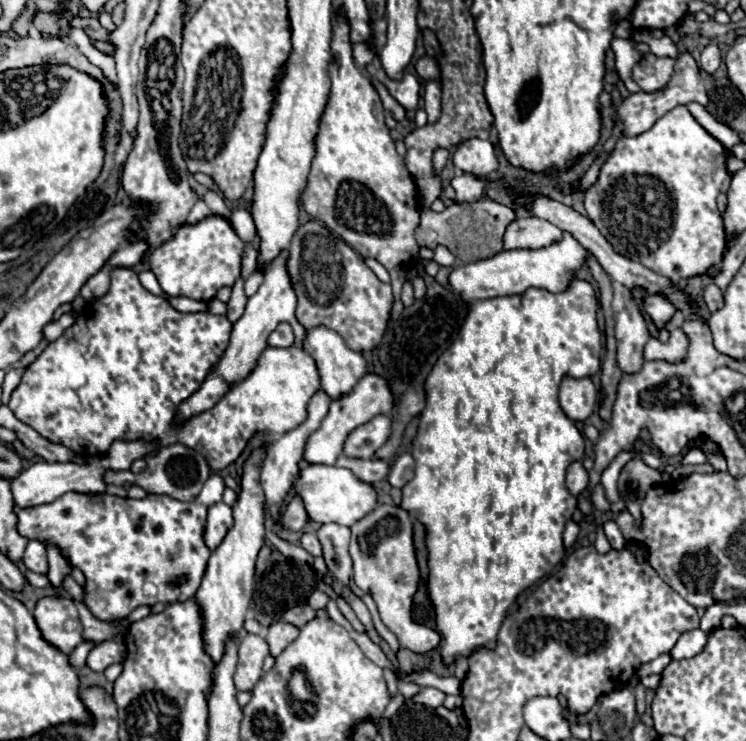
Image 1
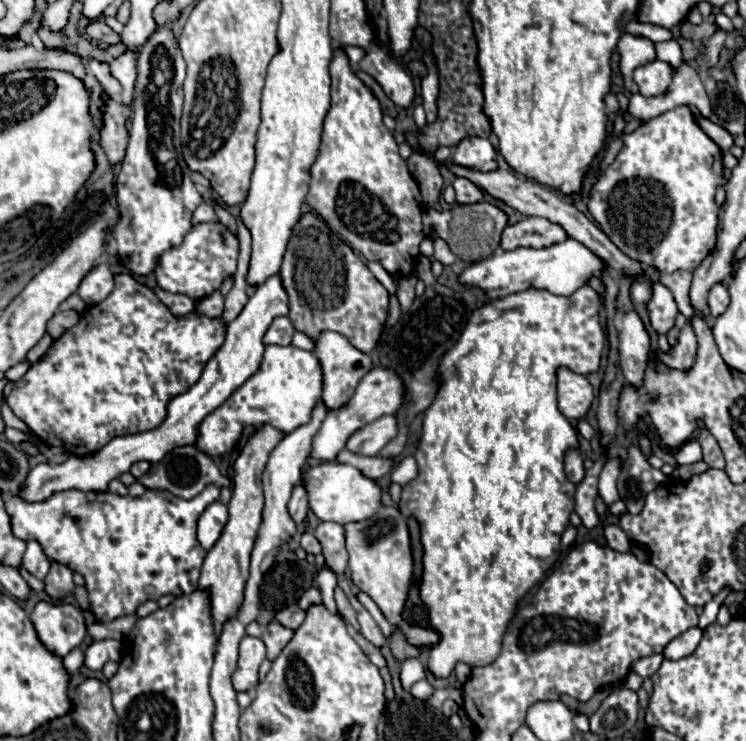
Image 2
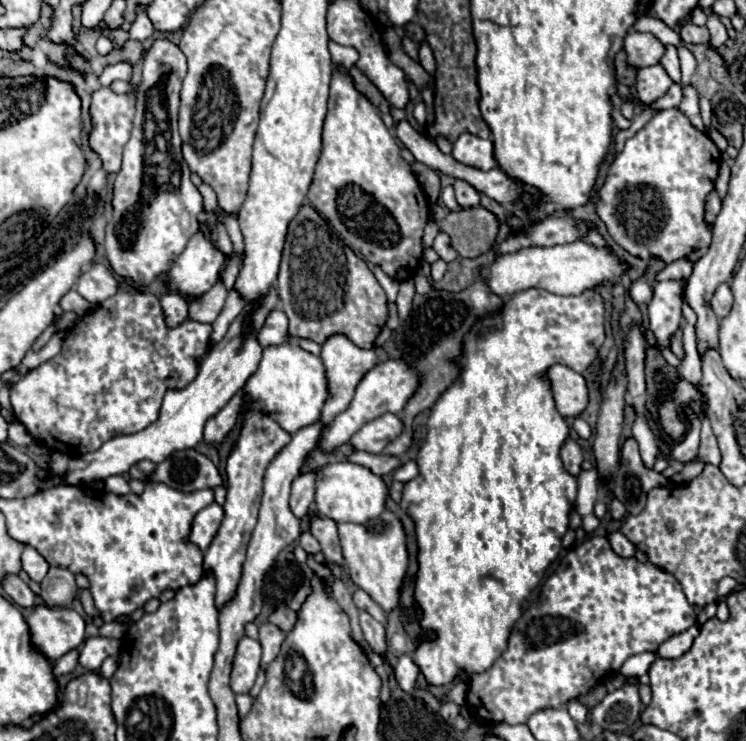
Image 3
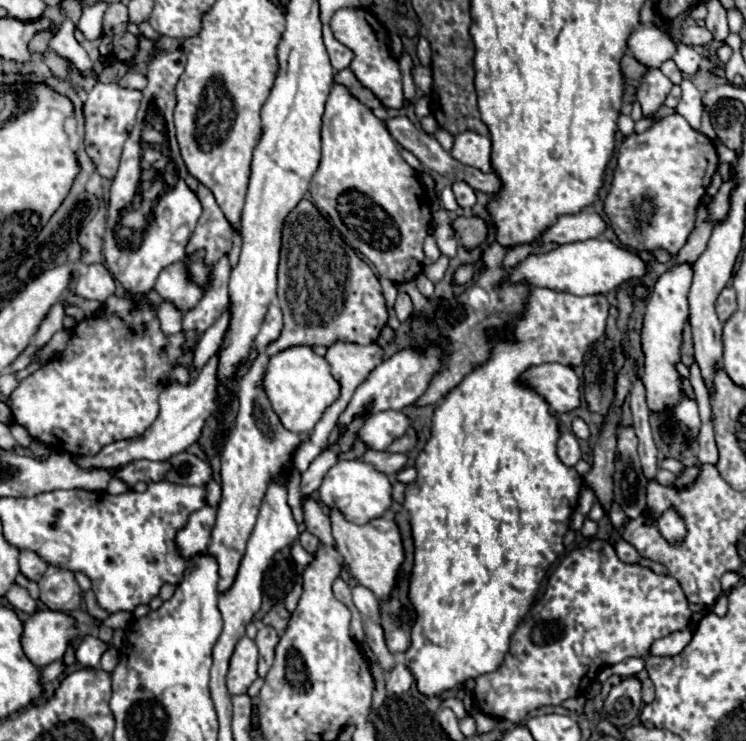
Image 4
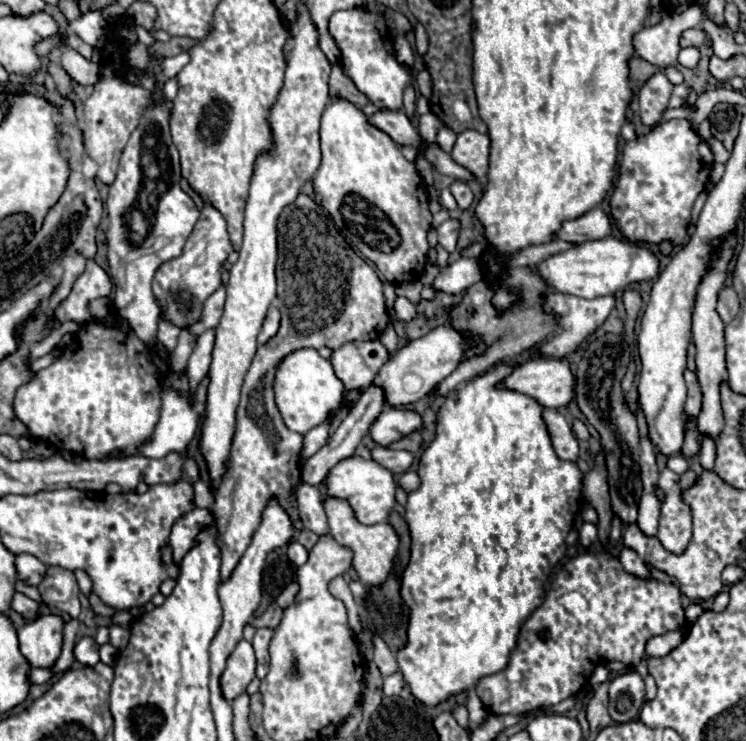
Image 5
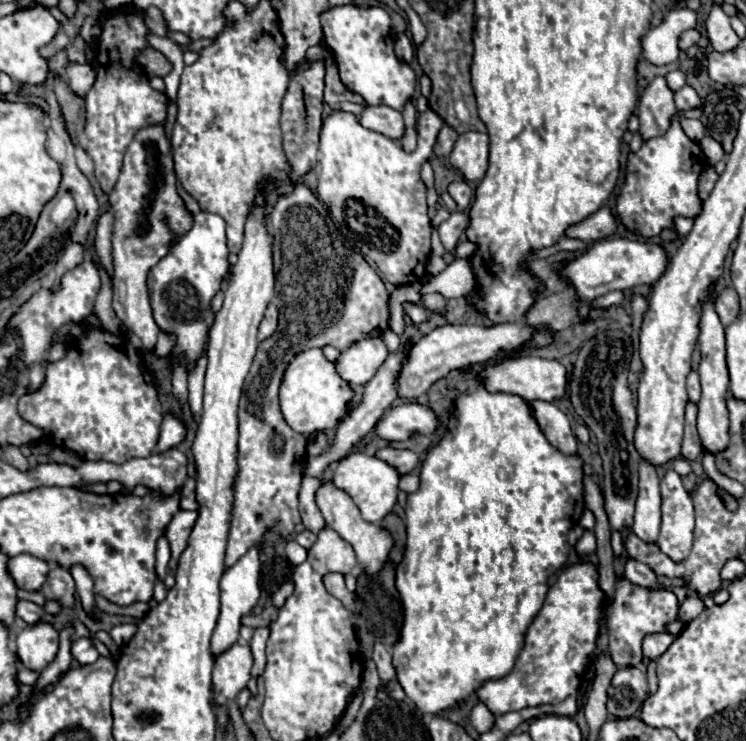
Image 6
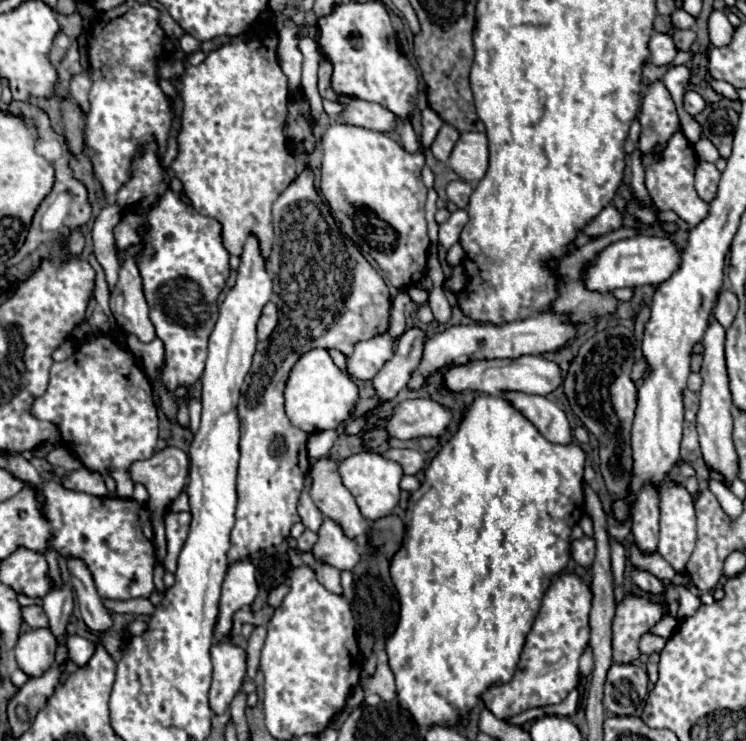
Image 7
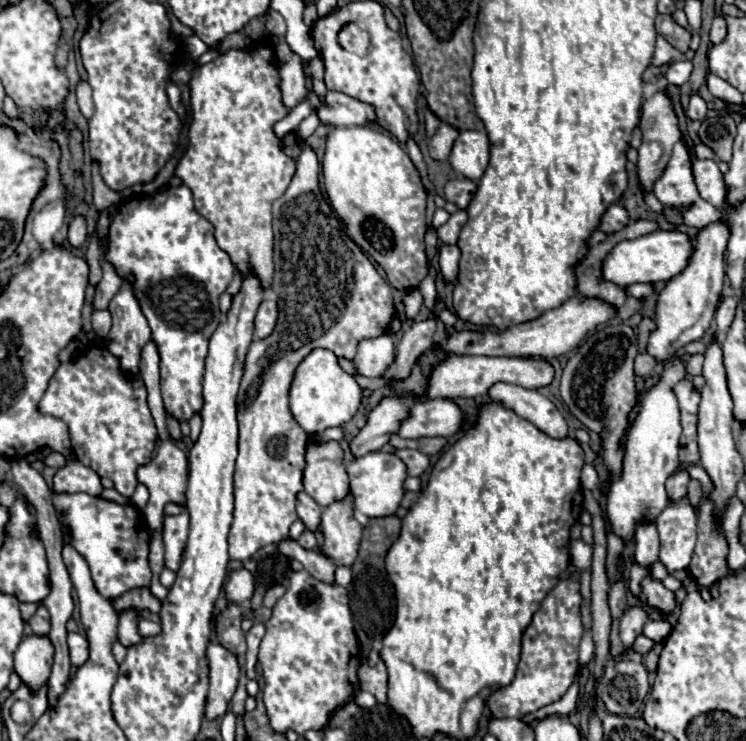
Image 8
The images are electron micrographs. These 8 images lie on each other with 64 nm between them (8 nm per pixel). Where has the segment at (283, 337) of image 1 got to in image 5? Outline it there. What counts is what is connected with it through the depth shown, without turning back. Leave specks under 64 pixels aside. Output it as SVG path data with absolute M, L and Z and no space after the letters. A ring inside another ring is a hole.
M270 306L266 320L264 320L264 326L258 334L258 344L266 344L272 336L276 336L278 328L280 328L280 310L276 306Z

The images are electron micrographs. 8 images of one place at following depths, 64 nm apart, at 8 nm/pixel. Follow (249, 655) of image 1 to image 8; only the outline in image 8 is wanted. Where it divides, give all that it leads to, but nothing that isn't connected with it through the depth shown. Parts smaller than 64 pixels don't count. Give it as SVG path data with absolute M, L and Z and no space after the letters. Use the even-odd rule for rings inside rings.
M212 642L208 646L208 660L210 688L206 700L206 718L222 718L228 712L228 704L238 688L240 664L238 656L220 642Z

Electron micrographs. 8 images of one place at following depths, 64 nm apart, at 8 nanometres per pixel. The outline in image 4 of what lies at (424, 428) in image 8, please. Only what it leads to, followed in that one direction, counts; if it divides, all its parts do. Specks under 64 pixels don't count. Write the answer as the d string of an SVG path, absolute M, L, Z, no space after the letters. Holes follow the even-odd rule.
M376 412L364 420L362 428L358 430L358 440L372 450L384 450L388 444L400 438L408 426L410 420L402 412Z

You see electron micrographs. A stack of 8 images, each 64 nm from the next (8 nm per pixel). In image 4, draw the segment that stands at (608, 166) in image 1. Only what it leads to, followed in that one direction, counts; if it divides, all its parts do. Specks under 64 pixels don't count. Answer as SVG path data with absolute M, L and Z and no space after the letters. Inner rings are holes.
M670 114L654 120L646 132L628 136L618 150L612 184L604 198L604 214L620 244L634 252L654 252L662 248L668 250L670 256L676 256L696 226L696 208L716 170L718 154L714 142L694 130L680 114Z

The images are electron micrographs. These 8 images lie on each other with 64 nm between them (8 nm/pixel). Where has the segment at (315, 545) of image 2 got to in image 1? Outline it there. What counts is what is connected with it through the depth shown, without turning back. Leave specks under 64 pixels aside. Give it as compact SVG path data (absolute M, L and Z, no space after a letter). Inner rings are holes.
M304 532L300 542L302 542L302 548L306 552L310 552L312 556L322 556L322 546L320 546L320 540L316 538L314 532Z

